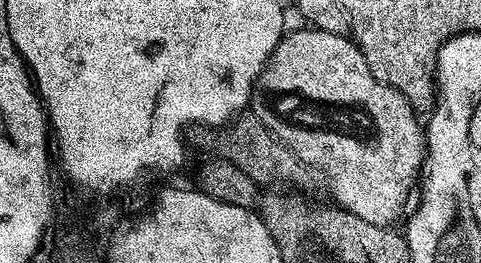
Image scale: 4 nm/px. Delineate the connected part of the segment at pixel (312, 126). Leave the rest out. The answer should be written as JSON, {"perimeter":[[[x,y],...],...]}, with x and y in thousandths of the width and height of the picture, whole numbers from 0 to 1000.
{"perimeter":[[[644,99],[622,122],[595,125],[580,171],[568,190],[563,217],[555,224],[555,243],[522,335],[518,411],[520,422],[534,433],[534,449],[545,471],[615,593],[624,620],[638,624],[642,635],[659,635],[667,646],[667,662],[688,673],[688,700],[694,703],[696,730],[703,730],[705,757],[713,760],[721,791],[736,795],[738,806],[746,806],[746,817],[757,821],[759,844],[778,837],[780,852],[786,852],[819,837],[830,852],[848,817],[859,776],[859,749],[875,700],[879,616],[888,586],[884,487],[875,456],[871,471],[869,449],[863,445],[869,441],[867,414],[842,373],[842,357],[834,357],[800,312],[792,312],[771,278],[755,217],[755,194],[746,186],[746,171],[738,163],[736,148],[713,129],[684,129],[676,114]]]}

